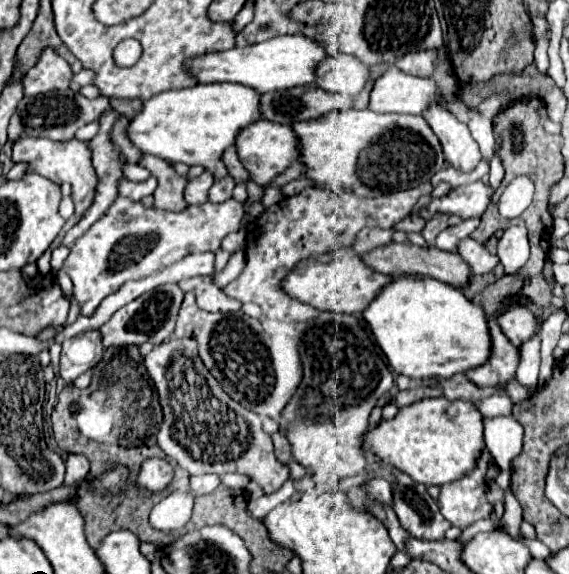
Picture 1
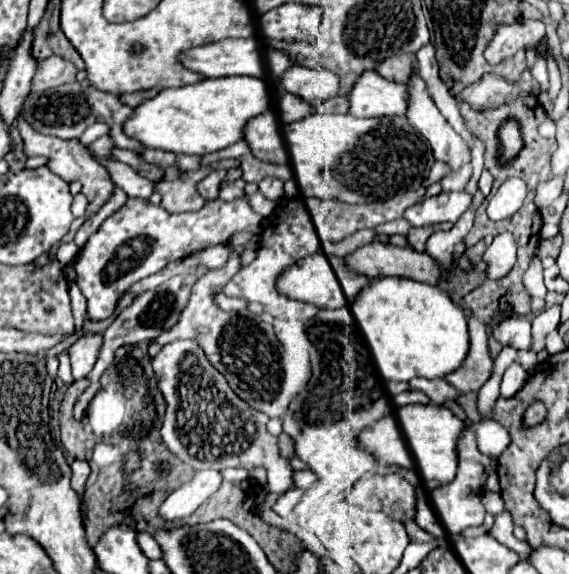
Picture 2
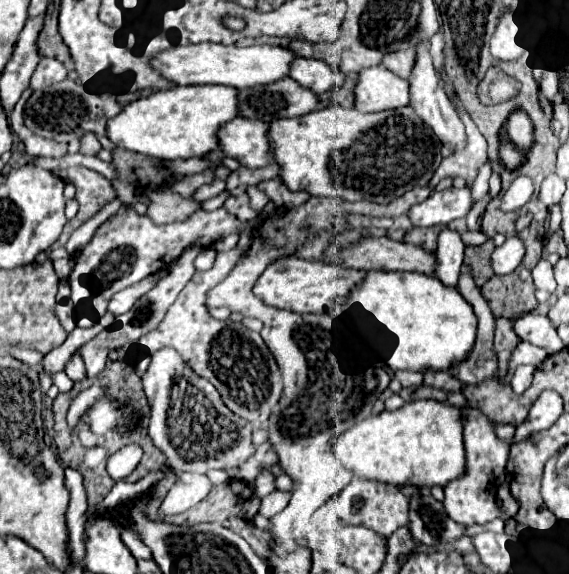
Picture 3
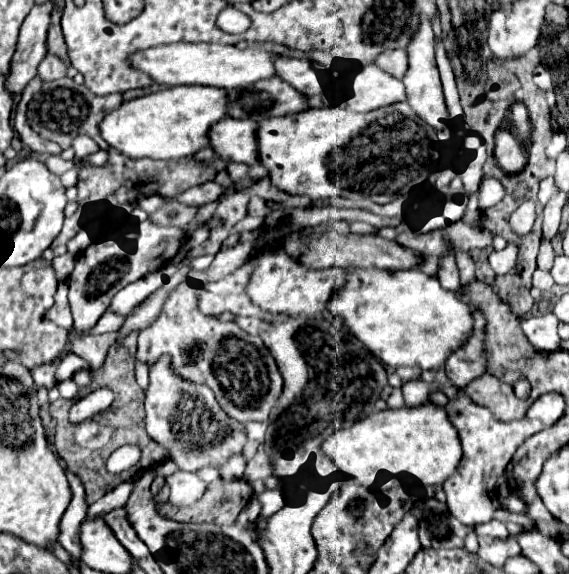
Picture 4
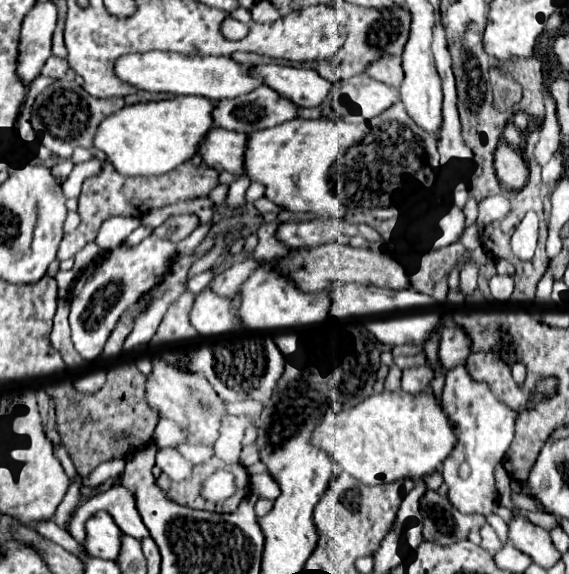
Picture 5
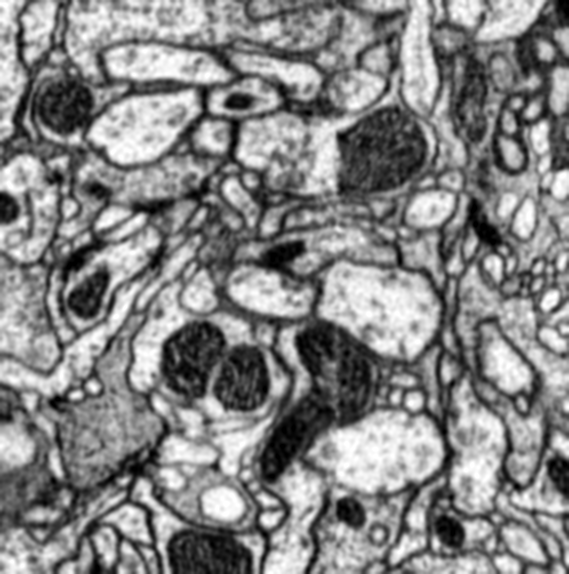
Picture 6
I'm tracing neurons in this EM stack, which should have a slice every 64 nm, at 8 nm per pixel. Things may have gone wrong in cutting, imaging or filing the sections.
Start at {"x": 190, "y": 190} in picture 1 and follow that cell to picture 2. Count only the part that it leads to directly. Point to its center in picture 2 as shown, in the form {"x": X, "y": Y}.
{"x": 209, "y": 188}

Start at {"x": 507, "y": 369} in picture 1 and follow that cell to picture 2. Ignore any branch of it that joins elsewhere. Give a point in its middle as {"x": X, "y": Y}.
{"x": 480, "y": 364}

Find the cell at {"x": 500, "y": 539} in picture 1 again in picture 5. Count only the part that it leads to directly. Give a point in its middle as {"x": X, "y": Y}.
{"x": 490, "y": 542}

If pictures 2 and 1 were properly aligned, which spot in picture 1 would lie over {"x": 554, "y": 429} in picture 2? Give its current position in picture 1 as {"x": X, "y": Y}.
{"x": 564, "y": 425}

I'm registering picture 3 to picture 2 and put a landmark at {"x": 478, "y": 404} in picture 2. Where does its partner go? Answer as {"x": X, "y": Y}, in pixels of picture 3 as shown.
{"x": 491, "y": 399}

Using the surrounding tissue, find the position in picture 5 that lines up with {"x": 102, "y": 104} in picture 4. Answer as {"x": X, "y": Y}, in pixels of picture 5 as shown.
{"x": 103, "y": 111}

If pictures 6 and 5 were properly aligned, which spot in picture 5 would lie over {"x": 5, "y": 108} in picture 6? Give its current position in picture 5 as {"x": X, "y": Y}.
{"x": 6, "y": 114}

